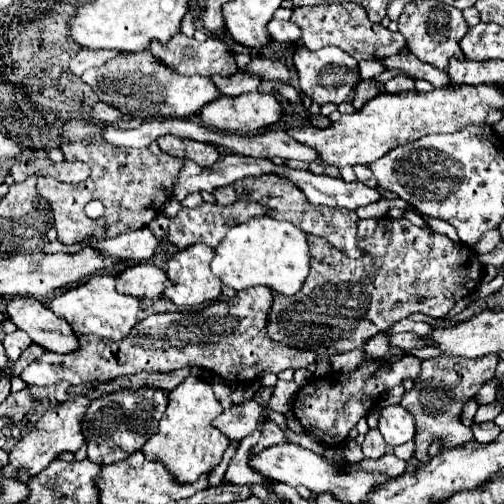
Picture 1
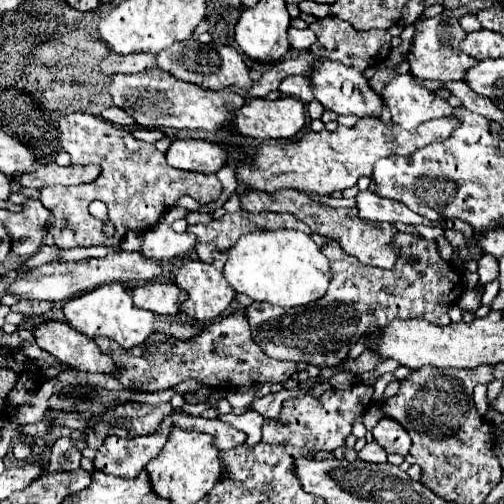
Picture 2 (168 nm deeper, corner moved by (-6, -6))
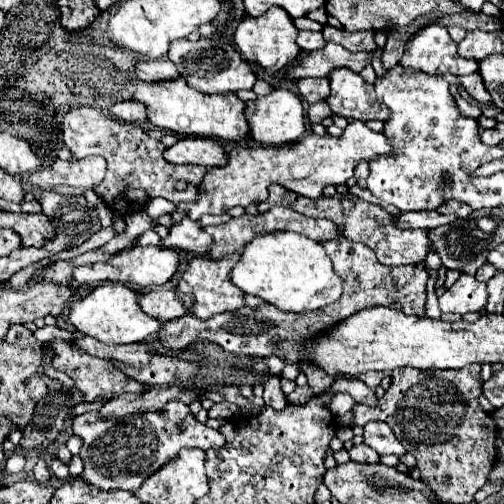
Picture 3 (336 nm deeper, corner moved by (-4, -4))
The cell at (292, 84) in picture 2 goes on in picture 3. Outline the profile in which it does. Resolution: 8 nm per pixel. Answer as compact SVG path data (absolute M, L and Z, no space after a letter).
M302 78L298 80L298 90L302 92L302 98L306 98L308 104L316 104L326 100L330 94L330 80L328 78Z

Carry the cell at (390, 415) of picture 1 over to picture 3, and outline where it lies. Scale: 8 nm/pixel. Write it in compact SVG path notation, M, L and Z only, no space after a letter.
M368 422L364 426L364 442L370 448L374 448L380 456L382 454L396 454L396 456L406 454L406 448L402 448L402 444L396 440L394 432L390 428L386 428L384 422Z

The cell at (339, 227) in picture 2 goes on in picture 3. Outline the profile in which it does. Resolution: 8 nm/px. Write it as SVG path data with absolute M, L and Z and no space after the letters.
M294 194L294 202L290 198L290 208L310 218L328 218L344 230L344 236L352 242L362 242L374 250L376 258L386 266L400 264L420 264L426 260L428 252L434 252L432 240L428 240L428 230L402 230L394 224L394 216L388 214L380 204L366 202L352 194L336 194L332 198L320 196L318 200L310 200L306 196Z

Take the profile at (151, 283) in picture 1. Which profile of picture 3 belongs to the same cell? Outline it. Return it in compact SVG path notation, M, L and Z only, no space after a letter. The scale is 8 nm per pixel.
M156 288L148 294L140 294L138 300L140 300L142 310L160 322L176 320L176 318L182 318L184 314L188 314L184 296L170 288Z

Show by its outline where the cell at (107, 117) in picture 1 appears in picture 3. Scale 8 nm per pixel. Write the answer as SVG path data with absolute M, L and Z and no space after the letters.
M126 100L120 104L114 104L110 108L110 114L124 120L124 122L138 122L142 124L146 120L146 106L136 100Z

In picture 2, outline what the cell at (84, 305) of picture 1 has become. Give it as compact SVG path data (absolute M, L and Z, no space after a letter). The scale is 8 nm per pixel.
M120 282L104 284L92 292L86 292L78 298L68 300L64 304L64 316L72 328L86 334L88 338L106 336L106 338L118 342L122 348L138 346L140 342L148 340L148 336L154 332L154 328L152 328L154 314L150 310L142 310L142 308L134 306L130 294L124 290L124 286Z

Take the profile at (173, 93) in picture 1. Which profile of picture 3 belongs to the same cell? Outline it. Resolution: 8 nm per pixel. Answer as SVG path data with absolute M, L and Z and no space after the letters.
M178 78L170 82L138 82L134 98L146 104L150 124L166 132L234 142L240 142L250 134L250 126L244 114L246 104L236 94L202 94L188 86L186 80Z

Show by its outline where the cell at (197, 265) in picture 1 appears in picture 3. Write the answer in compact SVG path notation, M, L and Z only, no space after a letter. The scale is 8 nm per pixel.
M224 256L222 260L212 260L212 258L194 258L188 264L188 270L178 282L178 290L182 294L192 294L196 298L192 306L192 314L198 316L200 320L208 320L216 314L236 310L244 306L244 292L230 280L230 268L240 260L240 256Z

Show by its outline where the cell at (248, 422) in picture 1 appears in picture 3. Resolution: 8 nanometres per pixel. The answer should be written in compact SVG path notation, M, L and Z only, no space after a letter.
M178 400L168 402L162 410L152 414L136 412L122 418L104 418L100 412L86 412L74 418L74 434L84 442L80 448L84 472L80 478L102 490L120 488L126 492L138 490L146 478L158 472L158 468L176 460L182 448L210 450L222 448L226 442L218 430L200 424L190 408Z

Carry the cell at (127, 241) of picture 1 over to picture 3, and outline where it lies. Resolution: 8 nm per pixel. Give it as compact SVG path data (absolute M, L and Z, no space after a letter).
M184 218L182 222L174 224L170 228L170 234L164 238L164 246L180 246L186 252L194 254L208 254L210 250L210 234L206 234L200 226L200 222L194 222L190 218Z

